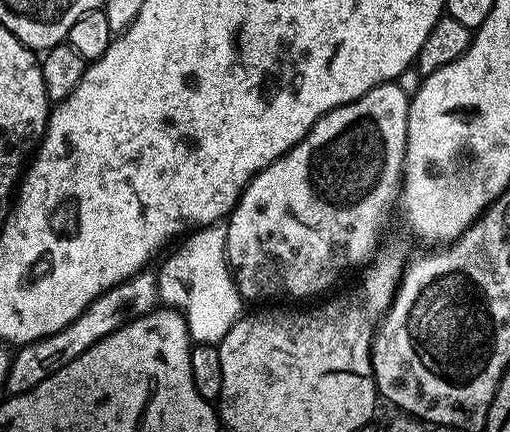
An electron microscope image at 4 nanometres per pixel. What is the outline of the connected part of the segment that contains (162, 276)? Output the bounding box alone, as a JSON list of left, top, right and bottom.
[158,221,245,345]

